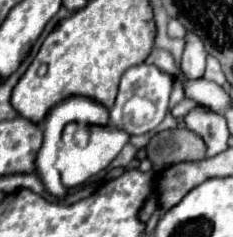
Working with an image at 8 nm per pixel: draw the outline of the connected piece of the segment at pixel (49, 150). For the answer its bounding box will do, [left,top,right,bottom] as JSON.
[35,95,109,199]

